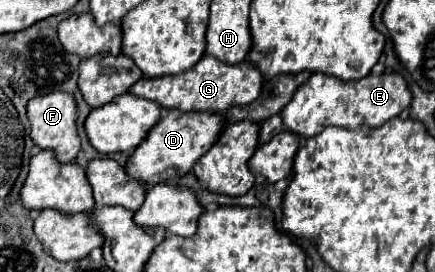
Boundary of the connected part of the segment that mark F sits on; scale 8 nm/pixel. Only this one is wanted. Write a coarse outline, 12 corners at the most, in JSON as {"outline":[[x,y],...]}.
{"outline":[[71,93],[33,97],[31,139],[69,163],[81,149]]}

